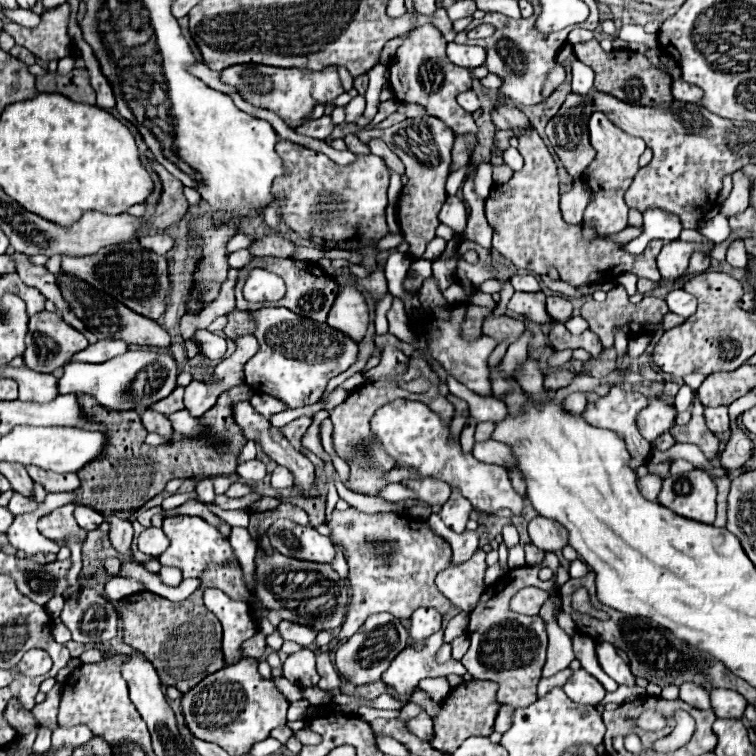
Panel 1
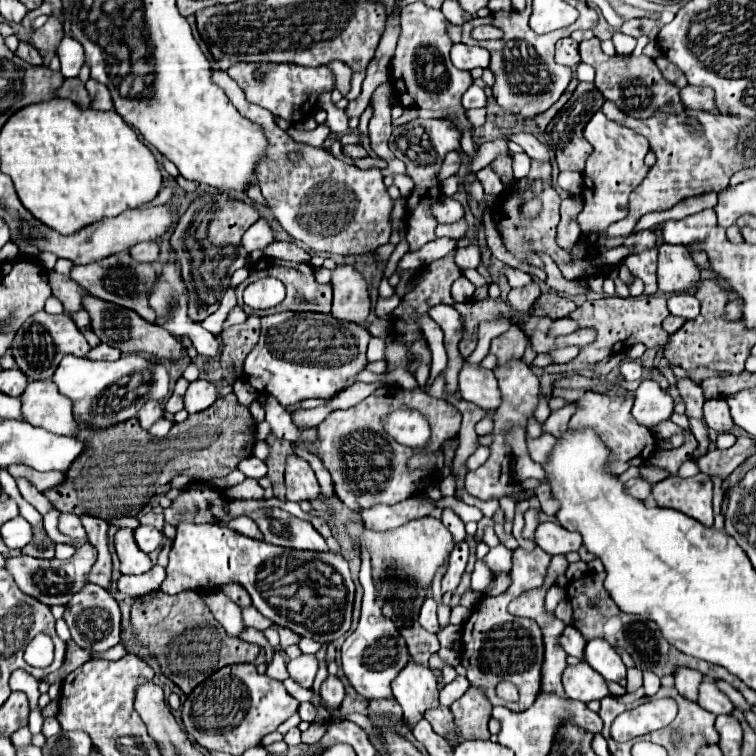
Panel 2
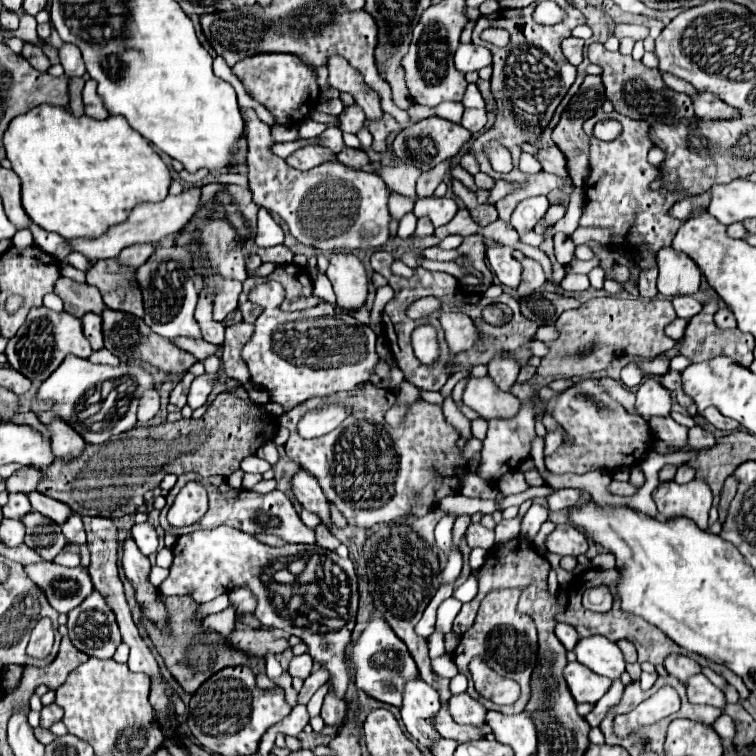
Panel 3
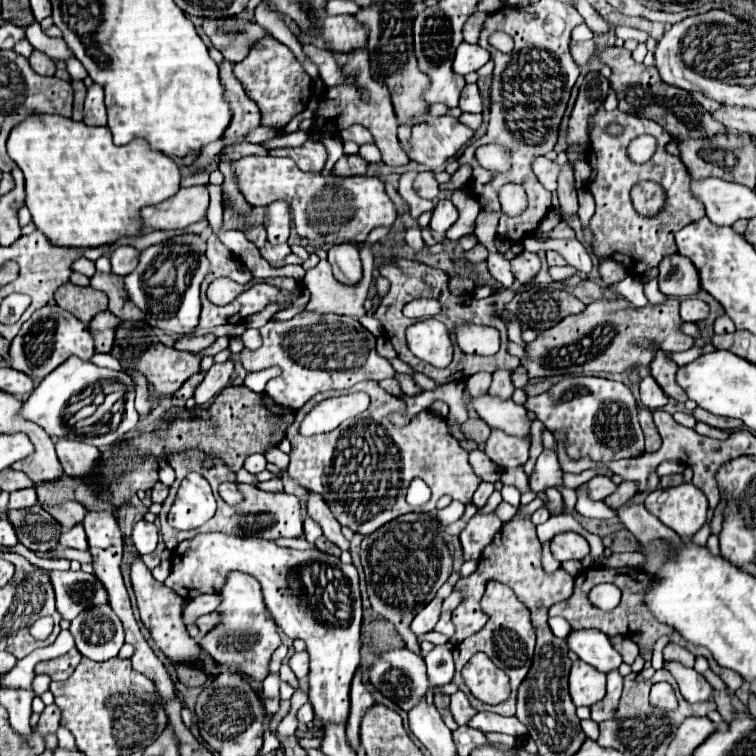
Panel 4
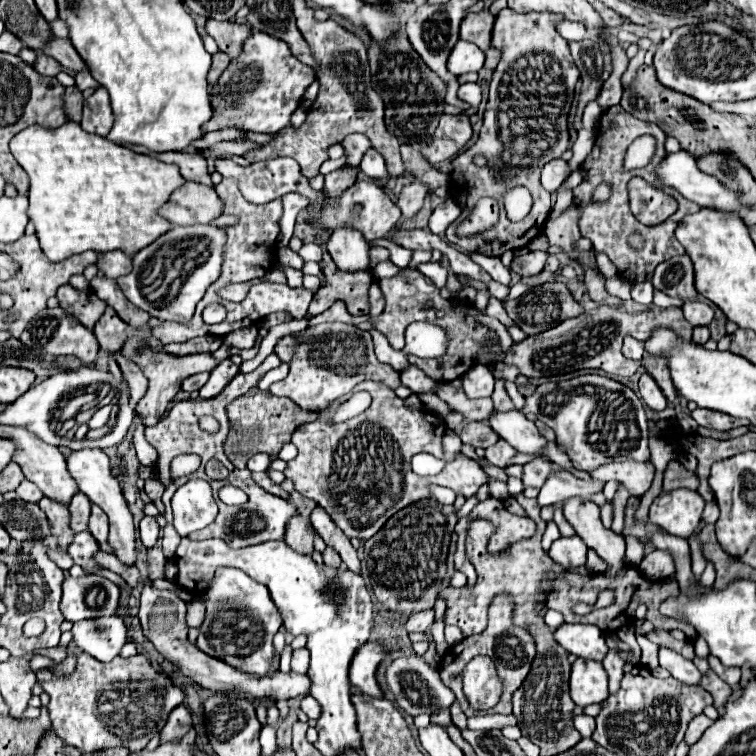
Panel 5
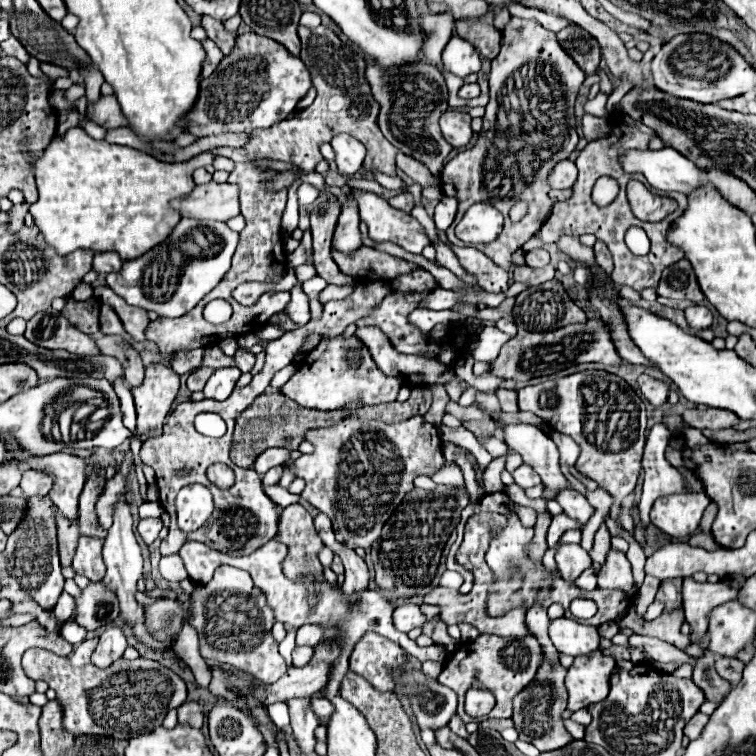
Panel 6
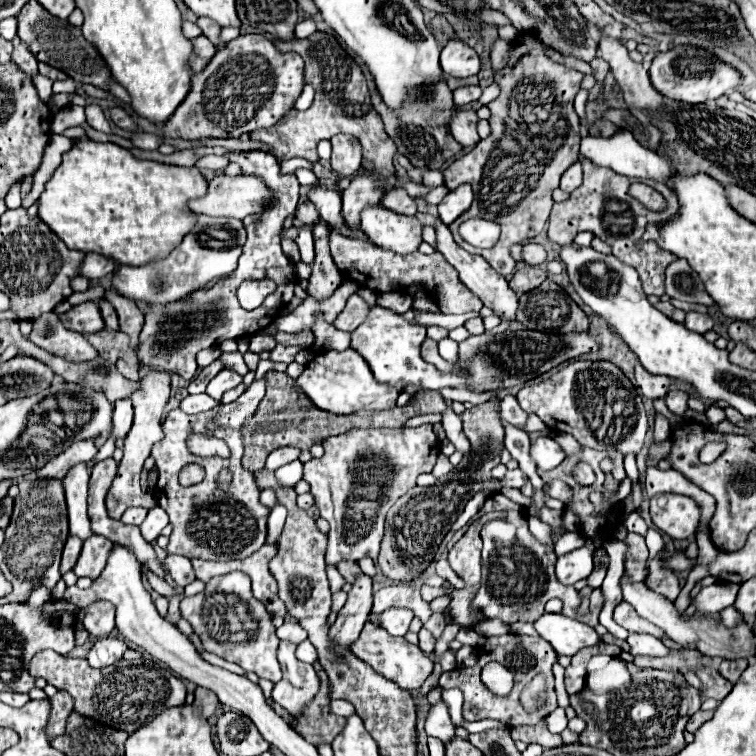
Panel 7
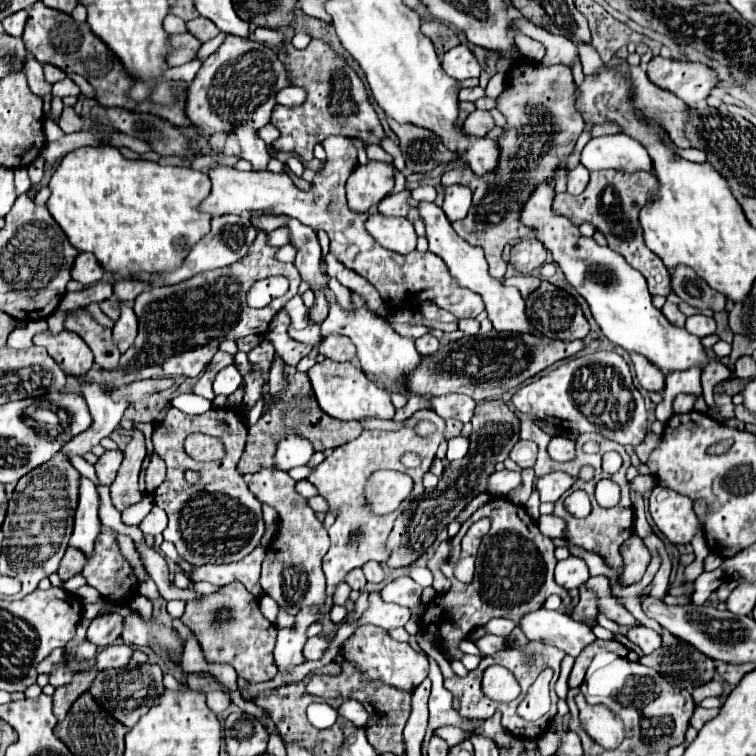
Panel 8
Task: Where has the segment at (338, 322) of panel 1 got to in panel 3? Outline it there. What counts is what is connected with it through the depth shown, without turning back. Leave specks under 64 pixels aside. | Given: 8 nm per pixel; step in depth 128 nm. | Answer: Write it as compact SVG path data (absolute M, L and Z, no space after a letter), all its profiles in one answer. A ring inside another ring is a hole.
M330 254L326 276L330 278L336 304L340 308L360 308L368 294L368 278L362 262L354 254Z

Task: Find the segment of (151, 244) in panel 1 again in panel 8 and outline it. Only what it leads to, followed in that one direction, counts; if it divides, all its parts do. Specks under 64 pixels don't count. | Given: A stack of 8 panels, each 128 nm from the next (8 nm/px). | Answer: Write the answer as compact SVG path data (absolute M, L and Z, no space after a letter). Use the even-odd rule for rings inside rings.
M80 252L78 258L74 260L72 266L72 280L82 282L84 286L100 280L104 274L104 268L98 264L98 260L94 258L94 254L90 252Z

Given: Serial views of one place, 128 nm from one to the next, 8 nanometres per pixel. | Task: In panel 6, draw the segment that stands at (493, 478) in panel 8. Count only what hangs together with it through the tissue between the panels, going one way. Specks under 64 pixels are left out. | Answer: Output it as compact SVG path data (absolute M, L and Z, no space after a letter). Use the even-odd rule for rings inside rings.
M522 464L520 468L516 468L516 470L512 472L512 476L514 476L514 482L516 482L520 488L530 488L530 486L542 484L540 476L538 476L534 470L530 470L528 464Z

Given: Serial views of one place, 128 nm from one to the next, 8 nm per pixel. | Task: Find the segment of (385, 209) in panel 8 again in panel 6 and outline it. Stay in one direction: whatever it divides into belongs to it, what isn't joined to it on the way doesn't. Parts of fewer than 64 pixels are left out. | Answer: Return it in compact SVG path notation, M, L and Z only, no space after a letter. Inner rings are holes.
M404 192L404 194L398 194L398 196L390 198L390 200L388 200L388 204L390 204L390 206L394 206L394 208L398 208L398 210L404 210L404 212L408 212L408 214L410 214L410 210L414 208L414 198L412 198L412 194Z

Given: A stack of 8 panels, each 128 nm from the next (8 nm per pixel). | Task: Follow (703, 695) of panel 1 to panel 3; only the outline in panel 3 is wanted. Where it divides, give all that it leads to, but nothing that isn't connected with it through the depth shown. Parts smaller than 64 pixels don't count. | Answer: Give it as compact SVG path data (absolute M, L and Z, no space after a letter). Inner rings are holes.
M670 654L670 658L666 658L664 668L668 670L668 674L676 676L680 682L686 682L688 676L698 674L702 670L702 666L698 666L698 662L694 662L688 656L678 656L678 654Z

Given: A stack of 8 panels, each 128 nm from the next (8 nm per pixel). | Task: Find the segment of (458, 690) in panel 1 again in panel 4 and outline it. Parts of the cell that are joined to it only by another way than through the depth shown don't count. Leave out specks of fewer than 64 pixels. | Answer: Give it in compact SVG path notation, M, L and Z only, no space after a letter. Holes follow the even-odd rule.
M456 692L456 694L452 696L450 710L452 710L454 720L456 720L456 724L458 724L458 726L468 724L468 722L470 722L470 718L472 718L474 714L478 714L478 712L476 712L476 710L470 706L470 702L466 700L464 692Z

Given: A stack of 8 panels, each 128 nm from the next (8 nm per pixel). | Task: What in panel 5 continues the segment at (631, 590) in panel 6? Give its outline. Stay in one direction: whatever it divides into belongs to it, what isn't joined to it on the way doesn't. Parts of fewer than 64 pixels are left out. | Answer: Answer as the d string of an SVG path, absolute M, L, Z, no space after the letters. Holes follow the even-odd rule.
M568 498L562 506L564 518L574 526L576 534L598 552L598 556L608 564L602 572L608 578L616 578L628 566L624 564L624 538L606 530L600 522L600 508L594 502L582 498Z

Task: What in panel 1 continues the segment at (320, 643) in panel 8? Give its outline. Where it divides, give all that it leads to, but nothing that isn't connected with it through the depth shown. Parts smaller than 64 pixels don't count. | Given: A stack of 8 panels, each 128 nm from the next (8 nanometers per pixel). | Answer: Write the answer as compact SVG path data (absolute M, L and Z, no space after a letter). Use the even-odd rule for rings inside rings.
M302 648L296 654L290 654L282 664L282 676L294 682L300 688L316 686L320 676L316 672L316 656L312 650Z

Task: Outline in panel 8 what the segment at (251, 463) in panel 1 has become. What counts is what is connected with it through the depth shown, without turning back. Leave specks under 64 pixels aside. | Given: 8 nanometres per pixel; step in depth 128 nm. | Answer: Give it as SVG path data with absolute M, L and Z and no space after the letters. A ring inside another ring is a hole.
M298 434L280 436L274 464L278 466L278 470L290 470L296 466L306 466L312 460L314 452L316 450L312 448L312 442L298 436Z

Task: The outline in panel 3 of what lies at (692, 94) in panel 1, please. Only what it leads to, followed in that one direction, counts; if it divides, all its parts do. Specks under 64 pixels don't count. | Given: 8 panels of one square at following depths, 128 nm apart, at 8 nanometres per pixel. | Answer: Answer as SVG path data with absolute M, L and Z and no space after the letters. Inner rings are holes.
M698 92L698 96L694 98L694 110L700 118L706 120L734 120L738 118L738 110L728 106L726 102L718 100L716 96L708 94L708 92Z

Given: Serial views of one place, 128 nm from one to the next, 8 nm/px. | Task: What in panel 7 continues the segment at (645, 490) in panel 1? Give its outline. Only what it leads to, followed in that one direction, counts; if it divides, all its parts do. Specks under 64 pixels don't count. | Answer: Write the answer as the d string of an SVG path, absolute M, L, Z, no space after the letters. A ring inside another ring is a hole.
M548 436L536 438L534 444L530 446L530 454L540 470L552 470L566 458L562 446Z

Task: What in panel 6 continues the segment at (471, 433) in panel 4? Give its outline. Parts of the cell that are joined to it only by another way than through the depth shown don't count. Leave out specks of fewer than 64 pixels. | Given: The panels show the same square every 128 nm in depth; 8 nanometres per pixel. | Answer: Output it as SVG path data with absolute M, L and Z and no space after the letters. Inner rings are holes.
M492 436L492 438L488 438L488 440L480 440L480 442L484 444L484 448L486 448L494 458L502 458L502 456L508 454L506 442L504 442L502 438L498 438L498 436Z

